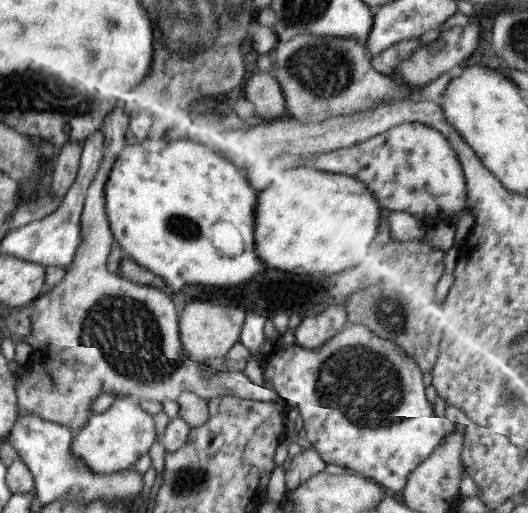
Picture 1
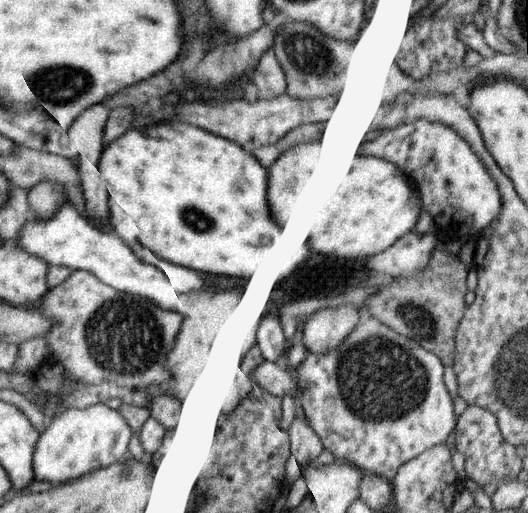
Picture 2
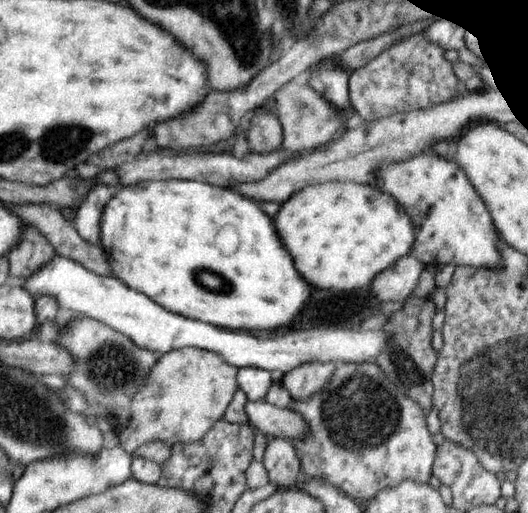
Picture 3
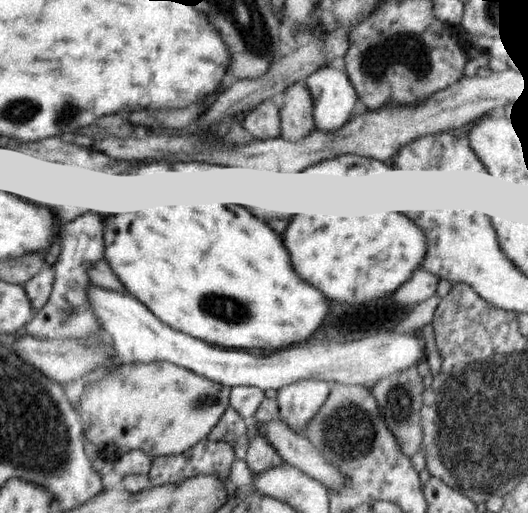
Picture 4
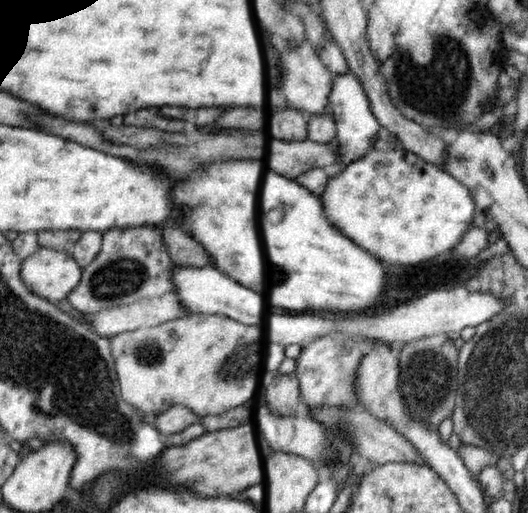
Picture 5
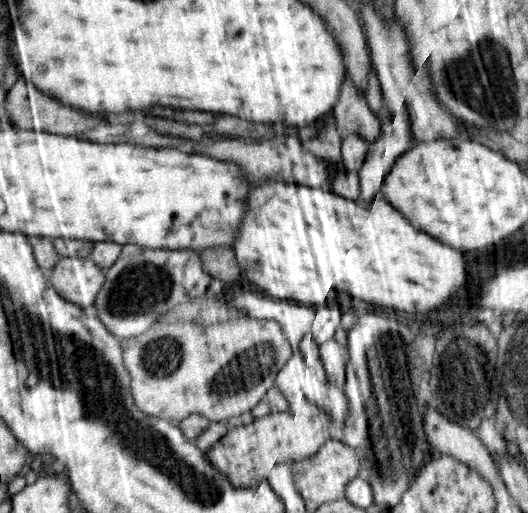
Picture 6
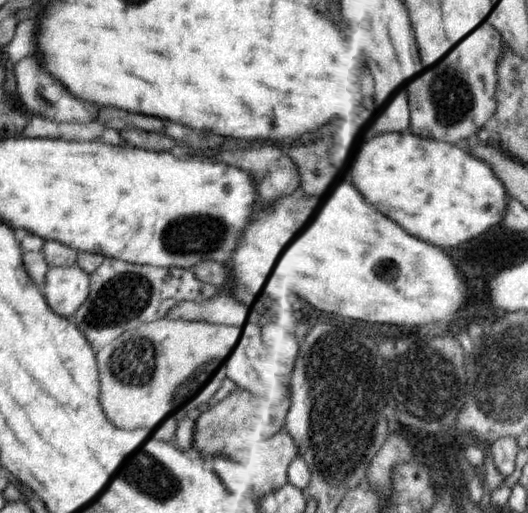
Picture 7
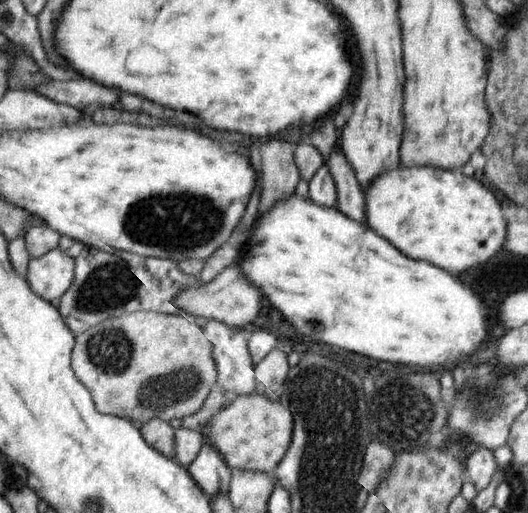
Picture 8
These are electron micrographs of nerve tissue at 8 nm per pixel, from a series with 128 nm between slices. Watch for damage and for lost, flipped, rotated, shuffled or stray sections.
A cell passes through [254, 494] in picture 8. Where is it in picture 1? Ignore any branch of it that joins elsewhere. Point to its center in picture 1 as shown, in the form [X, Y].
[322, 509]

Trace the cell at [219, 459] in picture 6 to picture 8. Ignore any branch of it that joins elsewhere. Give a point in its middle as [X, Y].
[252, 434]

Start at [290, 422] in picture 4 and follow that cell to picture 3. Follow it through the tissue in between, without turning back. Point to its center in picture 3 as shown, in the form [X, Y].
[307, 381]

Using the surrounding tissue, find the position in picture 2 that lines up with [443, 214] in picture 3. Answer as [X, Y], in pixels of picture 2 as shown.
[471, 183]

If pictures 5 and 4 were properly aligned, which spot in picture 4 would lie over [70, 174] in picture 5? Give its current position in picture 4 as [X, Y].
[24, 217]

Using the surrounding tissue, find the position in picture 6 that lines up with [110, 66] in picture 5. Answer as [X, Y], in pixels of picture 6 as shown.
[125, 71]

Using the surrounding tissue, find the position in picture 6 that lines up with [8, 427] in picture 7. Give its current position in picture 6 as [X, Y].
[33, 413]

